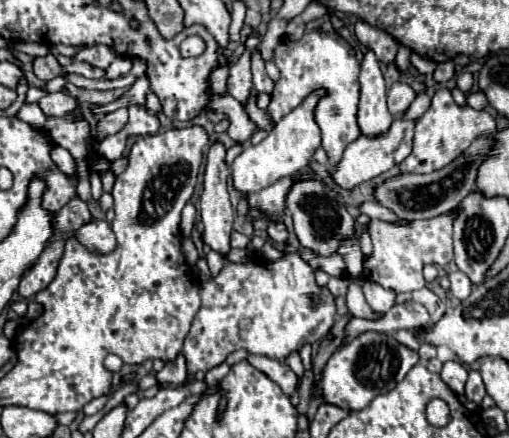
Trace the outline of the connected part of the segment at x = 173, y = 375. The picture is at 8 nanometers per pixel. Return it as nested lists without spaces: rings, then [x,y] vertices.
[[[179,355],[175,361],[165,363],[165,367],[157,373],[157,383],[165,385],[165,383],[175,383],[175,385],[183,385],[187,381],[187,367],[185,367],[185,357]]]

